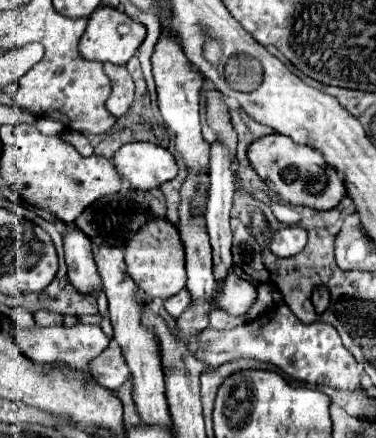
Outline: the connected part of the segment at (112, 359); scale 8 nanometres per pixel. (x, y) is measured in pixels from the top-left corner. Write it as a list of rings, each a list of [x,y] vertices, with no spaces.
[[[115,340],[91,362],[91,376],[109,390],[117,390],[129,378],[129,368]]]

